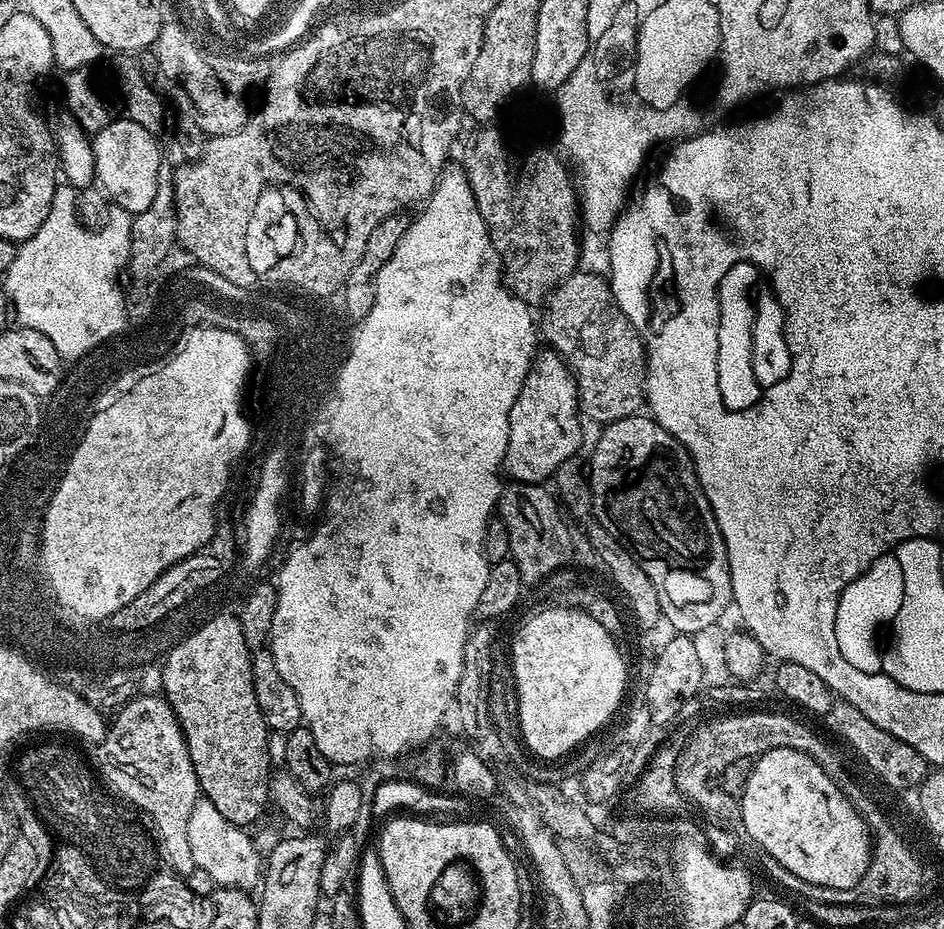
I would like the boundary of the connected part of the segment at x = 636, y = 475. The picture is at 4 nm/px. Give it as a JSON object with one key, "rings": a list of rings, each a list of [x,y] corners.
{"rings":[[[637,414],[614,421],[613,424],[605,424],[599,429],[600,437],[596,440],[596,449],[592,452],[592,468],[590,464],[590,483],[592,486],[592,514],[614,539],[620,541],[646,570],[646,578],[654,582],[654,590],[658,590],[658,602],[660,603],[660,615],[665,621],[673,624],[675,631],[680,634],[697,634],[703,628],[708,628],[727,608],[733,603],[732,599],[732,575],[728,569],[728,551],[720,537],[720,528],[716,525],[716,515],[712,512],[710,502],[706,498],[704,488],[696,477],[696,466],[688,451],[671,436],[665,432],[662,425],[653,420],[651,415]]]}

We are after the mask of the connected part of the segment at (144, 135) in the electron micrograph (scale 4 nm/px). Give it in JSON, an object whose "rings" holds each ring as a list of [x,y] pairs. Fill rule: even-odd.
{"rings":[[[113,119],[100,132],[95,133],[92,151],[95,154],[96,180],[114,200],[113,205],[133,216],[146,210],[157,193],[160,177],[160,150],[154,142],[153,133],[133,120]]]}

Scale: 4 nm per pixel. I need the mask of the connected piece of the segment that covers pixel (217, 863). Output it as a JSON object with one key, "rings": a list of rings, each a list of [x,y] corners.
{"rings":[[[206,799],[196,802],[186,824],[186,838],[190,841],[190,852],[197,868],[208,871],[219,887],[241,888],[244,891],[255,889],[262,878],[262,856],[259,856],[251,838],[239,825],[232,824],[219,814],[214,804]]]}

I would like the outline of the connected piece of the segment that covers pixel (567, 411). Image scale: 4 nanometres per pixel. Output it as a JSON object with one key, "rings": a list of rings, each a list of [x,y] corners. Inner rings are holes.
{"rings":[[[537,351],[514,406],[508,415],[508,445],[504,468],[513,481],[544,484],[555,477],[562,462],[573,459],[580,448],[579,395],[571,370],[556,351]]]}

